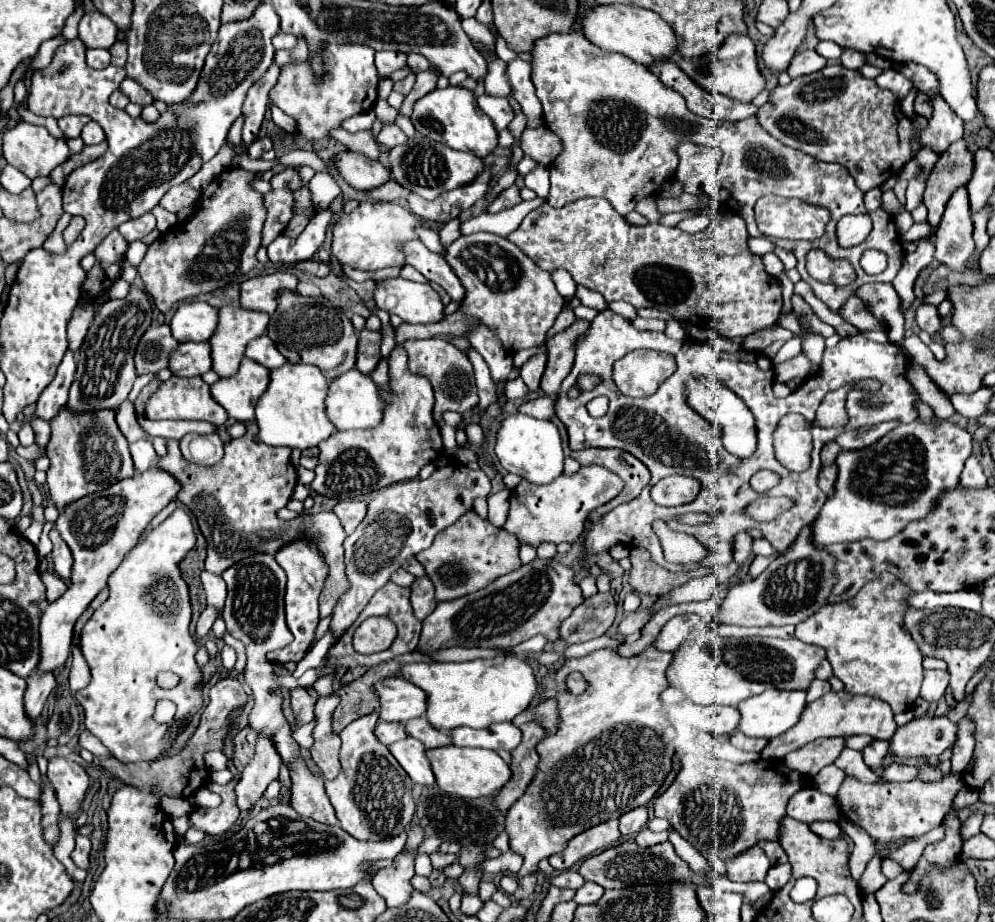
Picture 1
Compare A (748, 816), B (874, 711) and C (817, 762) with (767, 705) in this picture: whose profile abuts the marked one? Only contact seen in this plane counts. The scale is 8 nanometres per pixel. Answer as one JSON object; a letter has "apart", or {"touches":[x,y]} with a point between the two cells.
{"A":"apart","B":{"touches":[793,725]},"C":"apart"}

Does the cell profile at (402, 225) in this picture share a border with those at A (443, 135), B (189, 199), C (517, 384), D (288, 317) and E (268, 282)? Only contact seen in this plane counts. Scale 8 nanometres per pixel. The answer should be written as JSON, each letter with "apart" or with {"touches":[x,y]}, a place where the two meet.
{"A":"apart","B":"apart","C":"apart","D":"apart","E":"apart"}

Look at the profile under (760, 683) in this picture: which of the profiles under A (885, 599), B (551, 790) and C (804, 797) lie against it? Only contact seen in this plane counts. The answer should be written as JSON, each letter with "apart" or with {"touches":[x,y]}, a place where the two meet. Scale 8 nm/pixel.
{"A":{"touches":[813,644]},"B":{"touches":[667,683]},"C":"apart"}

